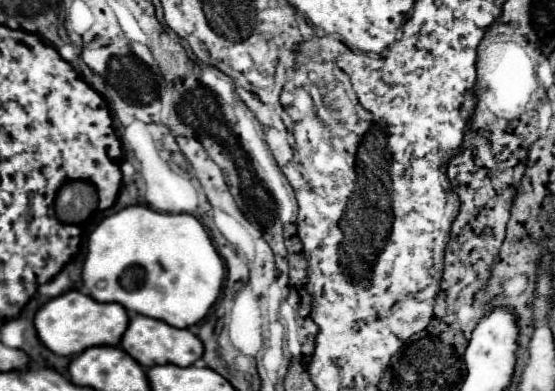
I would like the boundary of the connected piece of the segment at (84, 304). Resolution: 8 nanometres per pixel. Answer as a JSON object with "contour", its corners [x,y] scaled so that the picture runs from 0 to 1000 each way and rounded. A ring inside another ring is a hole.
{"contour":[[[144,744],[112,749],[79,775],[61,806],[61,836],[72,872],[101,908],[137,908],[166,882],[213,882],[223,841],[231,836],[231,801],[209,775],[177,775]]]}

